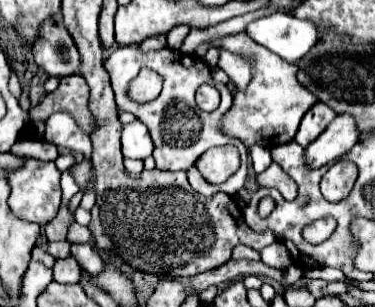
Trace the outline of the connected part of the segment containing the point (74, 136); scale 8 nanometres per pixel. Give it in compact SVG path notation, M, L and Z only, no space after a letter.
M64 112L50 116L46 120L44 140L52 142L60 148L70 148L70 150L82 154L86 160L90 160L92 144L88 140L88 136L80 130L80 126L72 120L72 116L64 116Z

